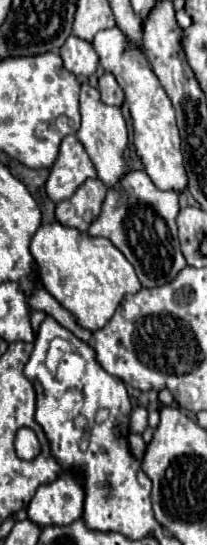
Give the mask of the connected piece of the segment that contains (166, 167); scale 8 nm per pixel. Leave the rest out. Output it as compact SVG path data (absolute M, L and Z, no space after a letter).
M117 26L111 30L101 30L93 40L93 48L101 58L101 66L107 72L111 72L117 78L119 86L125 90L125 102L129 104L129 112L133 118L135 150L145 166L147 176L159 190L173 190L173 192L187 190L189 176L181 152L181 134L175 122L175 110L163 86L155 78L147 58L143 56L141 50L127 48L127 40Z

